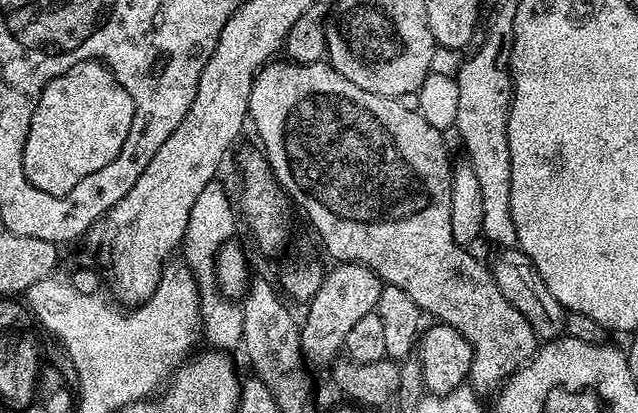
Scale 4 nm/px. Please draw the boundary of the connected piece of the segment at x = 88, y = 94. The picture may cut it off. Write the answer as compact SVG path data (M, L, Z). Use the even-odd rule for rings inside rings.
M93 64L77 66L67 76L53 82L39 104L42 115L53 104L53 118L46 117L37 132L29 134L25 168L29 178L35 180L31 188L75 188L83 174L91 170L99 174L103 166L113 166L131 140L137 110L141 108L139 102L141 92L119 88L105 70Z

